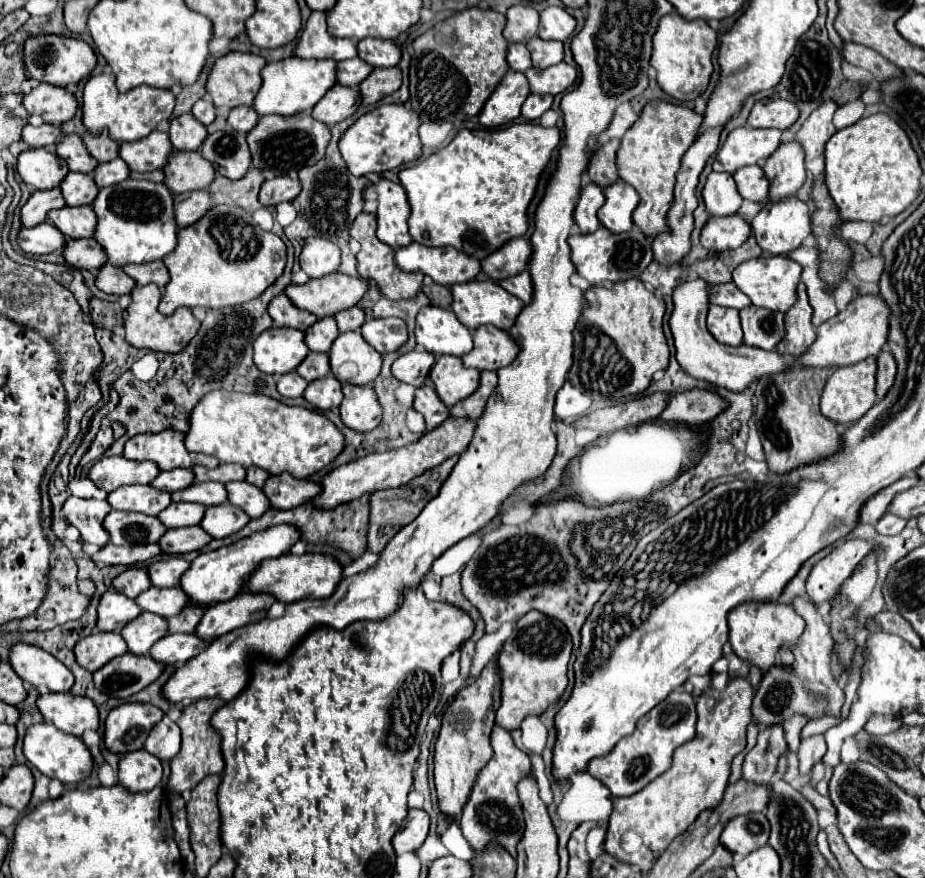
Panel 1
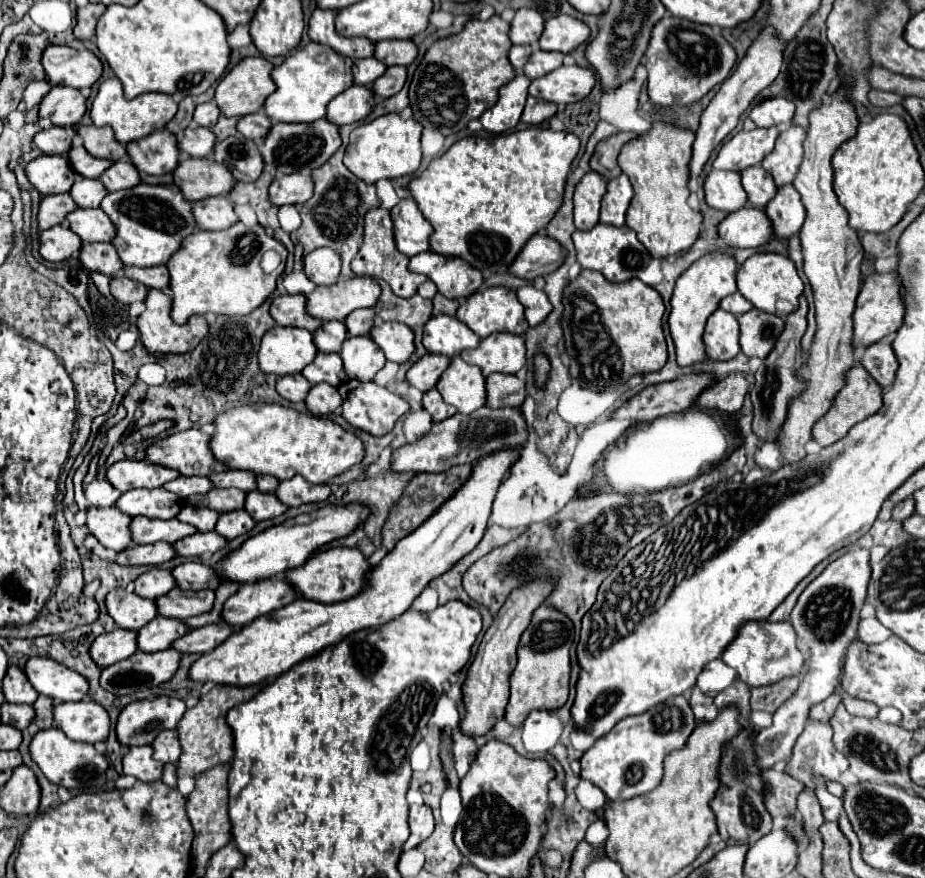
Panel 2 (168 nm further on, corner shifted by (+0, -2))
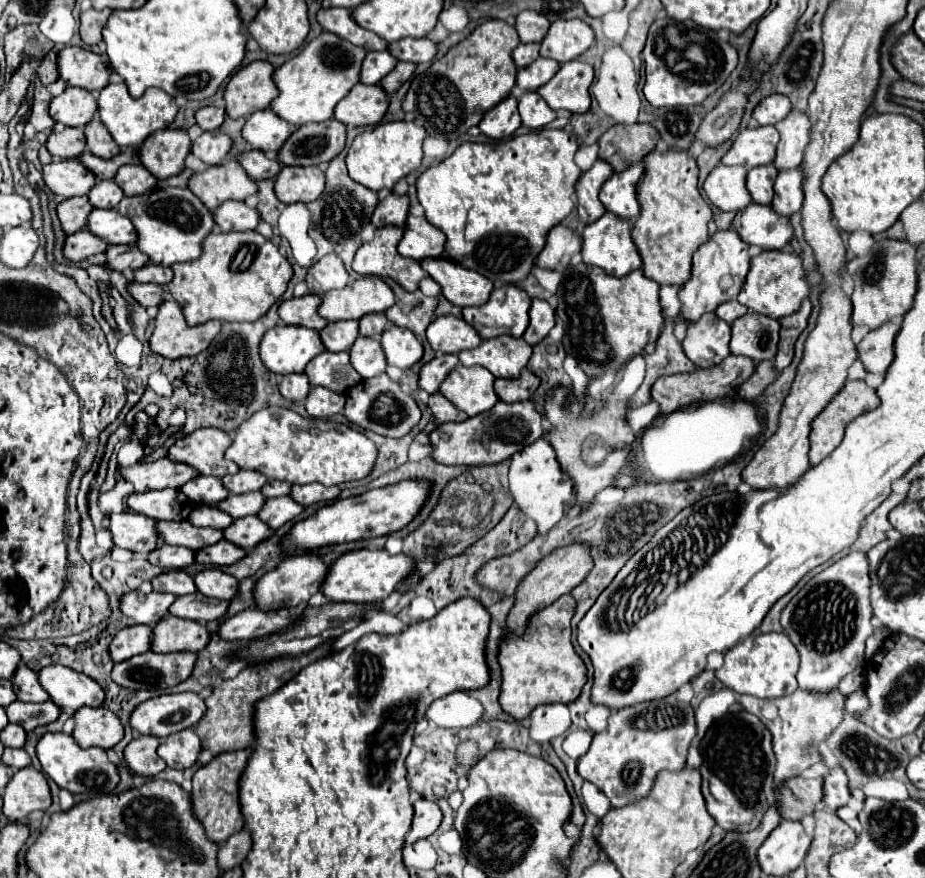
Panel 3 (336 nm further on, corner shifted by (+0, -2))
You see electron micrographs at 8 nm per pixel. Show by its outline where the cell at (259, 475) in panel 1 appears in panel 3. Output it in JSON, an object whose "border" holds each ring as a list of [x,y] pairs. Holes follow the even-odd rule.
{"border":[[[268,480],[260,492],[264,494],[264,498],[286,496],[290,492],[290,484],[288,482],[282,482],[282,480]]]}

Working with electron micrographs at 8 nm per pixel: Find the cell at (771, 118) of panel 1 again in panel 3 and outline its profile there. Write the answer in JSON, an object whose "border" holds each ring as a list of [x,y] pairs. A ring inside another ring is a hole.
{"border":[[[772,94],[768,98],[764,98],[752,112],[752,116],[758,120],[760,126],[766,124],[776,124],[780,120],[784,120],[788,114],[792,112],[792,104],[786,96],[782,94]]]}

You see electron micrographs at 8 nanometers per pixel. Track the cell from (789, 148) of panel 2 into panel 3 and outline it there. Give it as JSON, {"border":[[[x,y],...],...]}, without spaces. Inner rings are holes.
{"border":[[[792,110],[790,116],[786,116],[782,122],[776,124],[776,130],[780,132],[780,142],[776,148],[774,166],[778,170],[794,170],[802,162],[802,154],[806,144],[810,142],[810,120],[804,112]]]}

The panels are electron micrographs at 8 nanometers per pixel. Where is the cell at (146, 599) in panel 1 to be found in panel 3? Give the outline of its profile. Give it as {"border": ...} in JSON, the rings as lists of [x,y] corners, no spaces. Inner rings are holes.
{"border":[[[194,592],[194,594],[178,596],[174,606],[168,608],[168,612],[172,616],[178,616],[178,618],[210,622],[210,620],[216,620],[216,618],[222,618],[226,614],[228,604],[230,604],[228,600],[216,600],[216,598],[200,596],[198,592]]]}

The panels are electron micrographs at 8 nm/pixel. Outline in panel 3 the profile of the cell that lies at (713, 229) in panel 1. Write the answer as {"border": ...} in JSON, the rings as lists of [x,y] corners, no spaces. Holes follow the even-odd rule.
{"border":[[[750,204],[736,212],[734,230],[746,244],[754,244],[764,250],[780,250],[792,238],[792,226],[788,218],[778,216],[772,206],[762,204]]]}

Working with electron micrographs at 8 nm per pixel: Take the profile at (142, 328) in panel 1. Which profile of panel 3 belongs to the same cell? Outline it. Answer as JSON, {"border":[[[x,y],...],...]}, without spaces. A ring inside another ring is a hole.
{"border":[[[164,300],[154,318],[150,350],[166,358],[196,356],[212,342],[220,330],[220,322],[208,320],[198,326],[188,326],[176,300]]]}

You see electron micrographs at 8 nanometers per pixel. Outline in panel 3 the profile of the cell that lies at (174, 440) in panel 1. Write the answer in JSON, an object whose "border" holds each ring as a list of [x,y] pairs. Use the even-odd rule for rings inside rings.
{"border":[[[200,428],[180,440],[176,440],[166,458],[174,462],[184,462],[198,470],[198,474],[210,474],[210,476],[226,476],[234,474],[240,468],[224,458],[226,446],[230,446],[232,436],[218,430],[218,428]]]}

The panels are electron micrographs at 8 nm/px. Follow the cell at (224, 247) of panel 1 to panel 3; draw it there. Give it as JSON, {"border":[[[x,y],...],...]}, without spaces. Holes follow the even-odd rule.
{"border":[[[256,230],[246,232],[212,232],[202,242],[198,260],[174,264],[174,280],[168,284],[172,296],[180,304],[188,326],[206,320],[226,322],[252,322],[284,294],[292,278],[292,266],[278,252],[268,238]]]}

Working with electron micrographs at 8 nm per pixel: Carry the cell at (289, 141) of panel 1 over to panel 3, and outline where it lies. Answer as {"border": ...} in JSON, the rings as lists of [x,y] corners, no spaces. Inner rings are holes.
{"border":[[[334,118],[326,122],[308,122],[290,134],[284,146],[278,150],[276,160],[284,166],[318,166],[322,162],[330,162],[344,150],[346,142],[346,126]]]}

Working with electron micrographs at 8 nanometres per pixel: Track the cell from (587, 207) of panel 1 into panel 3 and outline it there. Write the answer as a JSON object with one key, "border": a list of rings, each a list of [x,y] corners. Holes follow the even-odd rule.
{"border":[[[598,160],[576,182],[576,196],[578,196],[576,210],[578,210],[578,216],[580,216],[582,224],[592,224],[592,222],[596,222],[606,212],[602,202],[598,200],[598,194],[600,194],[602,184],[610,176],[612,176],[612,166],[602,162],[602,160]]]}

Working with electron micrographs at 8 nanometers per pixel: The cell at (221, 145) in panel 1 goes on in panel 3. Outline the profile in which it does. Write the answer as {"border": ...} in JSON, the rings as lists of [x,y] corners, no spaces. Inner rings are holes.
{"border":[[[248,150],[236,156],[236,162],[246,170],[246,174],[252,180],[262,180],[262,178],[276,178],[276,174],[280,172],[280,164],[276,160],[272,160],[268,154],[264,154],[262,150]]]}

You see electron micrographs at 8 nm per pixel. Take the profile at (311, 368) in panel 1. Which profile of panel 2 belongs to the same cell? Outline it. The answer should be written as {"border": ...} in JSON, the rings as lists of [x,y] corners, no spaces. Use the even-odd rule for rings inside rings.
{"border":[[[324,352],[316,354],[316,358],[302,370],[302,376],[310,384],[326,382],[326,384],[338,386],[346,380],[346,372],[342,370],[340,354],[324,354]]]}

